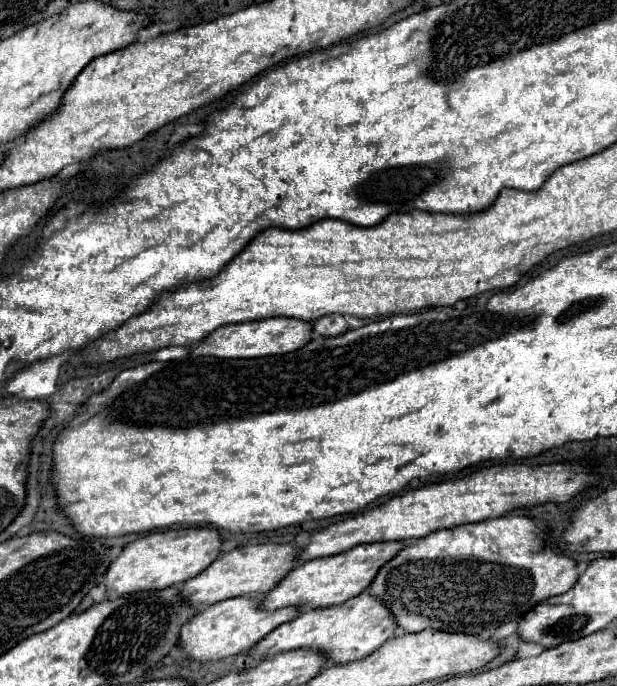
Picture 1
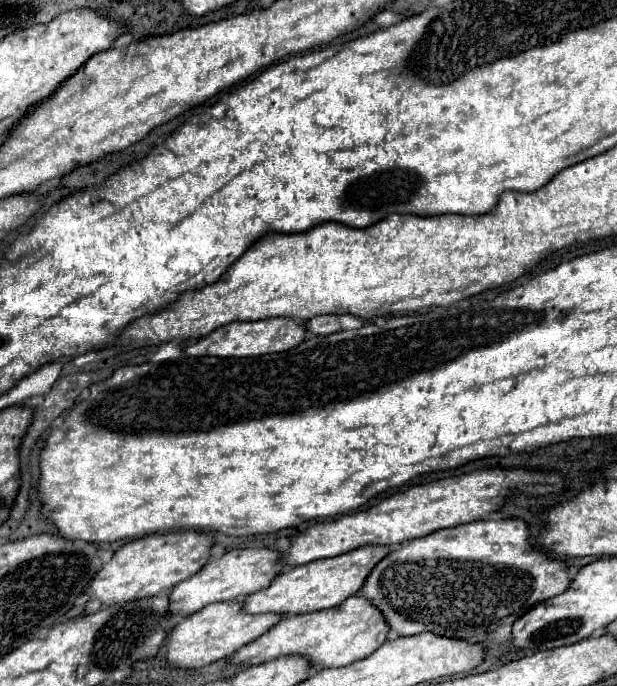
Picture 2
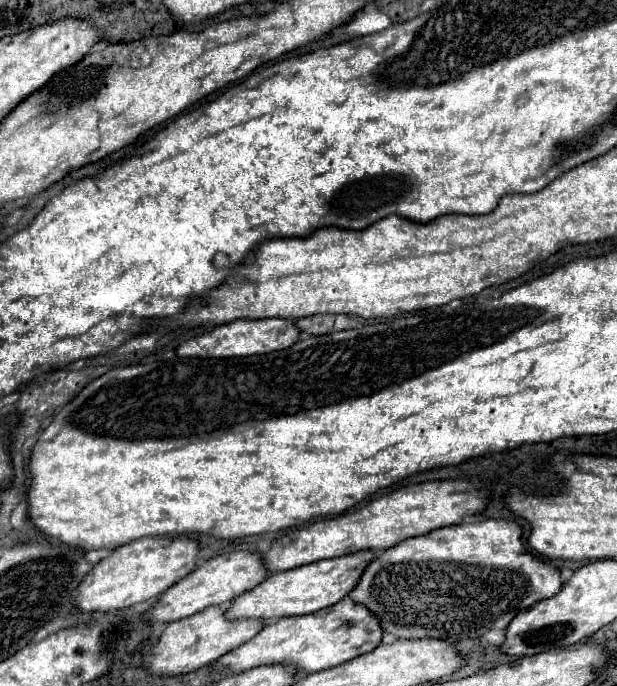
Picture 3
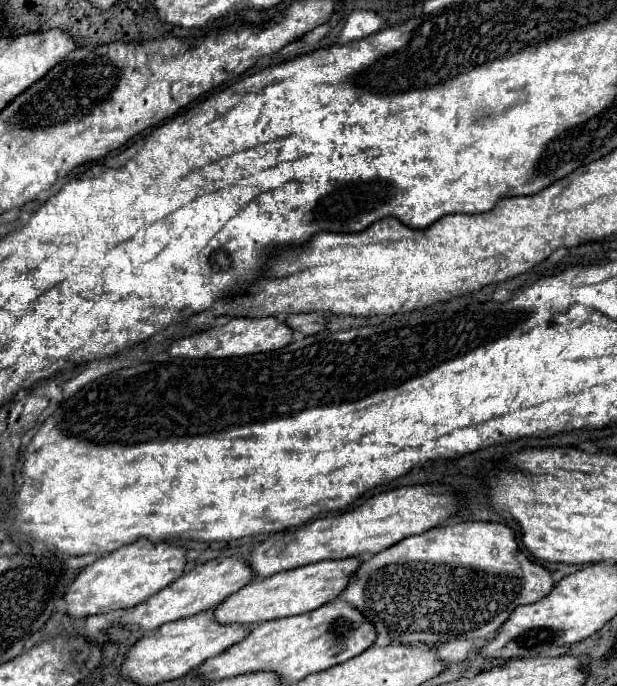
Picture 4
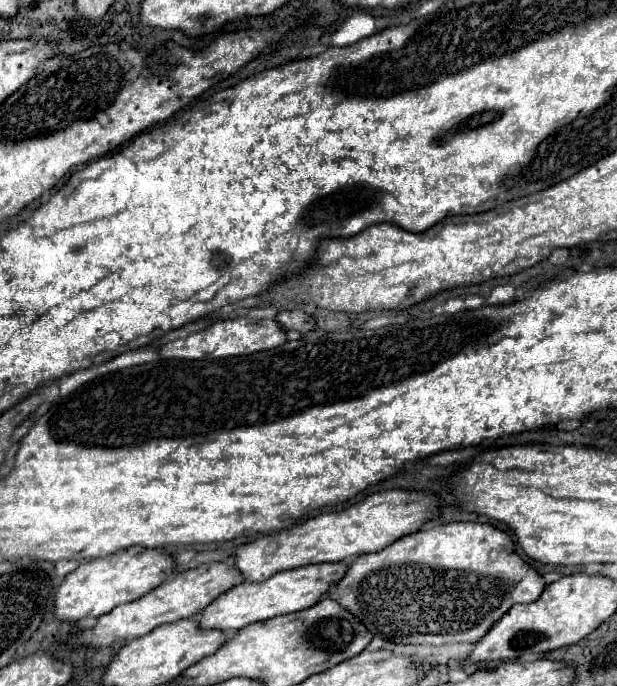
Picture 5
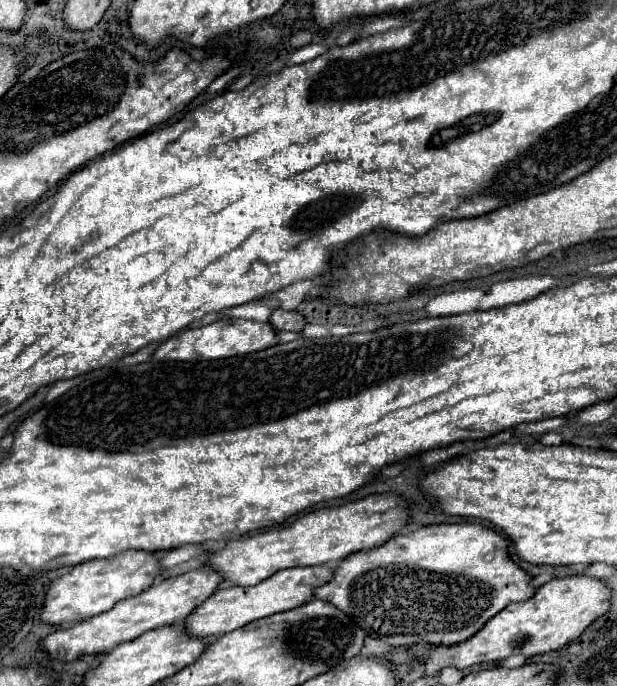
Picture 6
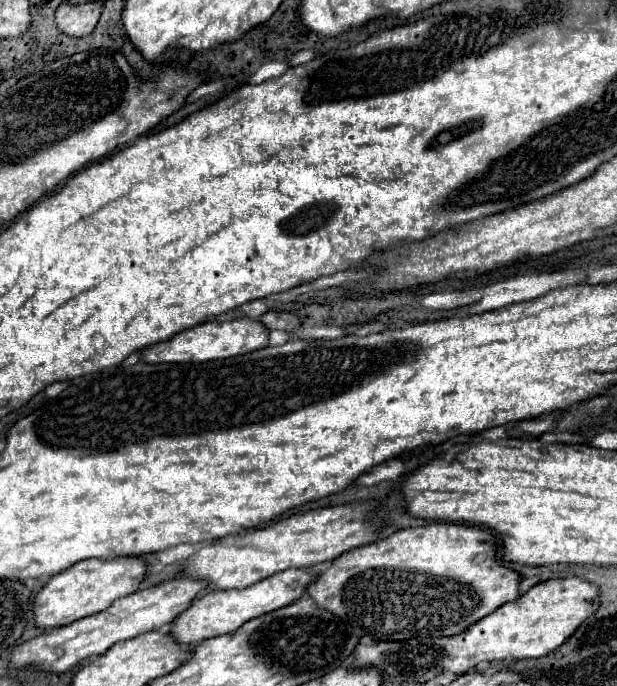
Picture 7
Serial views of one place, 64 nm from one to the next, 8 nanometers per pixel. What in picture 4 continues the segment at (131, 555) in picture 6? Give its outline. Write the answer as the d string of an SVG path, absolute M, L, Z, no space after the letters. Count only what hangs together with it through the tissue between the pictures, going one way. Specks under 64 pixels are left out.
M142 538L140 542L114 550L112 554L102 556L94 564L82 568L64 594L66 614L84 618L92 614L106 614L120 608L132 608L144 602L152 592L158 592L172 580L176 580L184 572L184 566L186 566L184 548L166 542L154 544Z

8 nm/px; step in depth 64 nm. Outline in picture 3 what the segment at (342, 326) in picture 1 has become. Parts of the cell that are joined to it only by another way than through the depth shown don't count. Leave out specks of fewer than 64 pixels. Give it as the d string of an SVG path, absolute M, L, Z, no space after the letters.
M316 314L296 320L296 328L306 334L326 334L332 330L332 326L334 326L334 316L330 314Z

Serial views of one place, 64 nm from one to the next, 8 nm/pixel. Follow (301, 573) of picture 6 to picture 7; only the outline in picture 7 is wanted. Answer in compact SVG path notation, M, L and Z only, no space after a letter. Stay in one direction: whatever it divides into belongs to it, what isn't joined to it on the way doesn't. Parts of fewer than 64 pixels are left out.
M292 568L292 570L278 572L274 576L268 576L242 590L210 590L204 596L196 598L188 606L188 610L184 610L168 626L168 634L182 646L196 646L198 642L202 642L206 638L228 634L252 618L258 618L262 614L268 614L272 610L278 610L282 606L288 606L294 600L298 600L304 594L304 590L312 578L314 578L314 574L310 574L308 570Z

